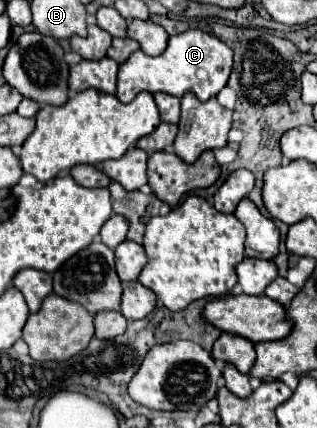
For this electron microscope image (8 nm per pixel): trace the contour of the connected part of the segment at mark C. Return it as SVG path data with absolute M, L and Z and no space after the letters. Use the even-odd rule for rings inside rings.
M187 30L183 34L171 36L167 50L161 56L147 56L137 50L129 56L127 62L119 66L117 80L117 98L121 102L131 102L139 92L167 92L171 96L183 96L185 92L193 92L201 102L217 96L217 92L227 84L233 66L231 48L221 42L215 34L207 34L203 30Z

